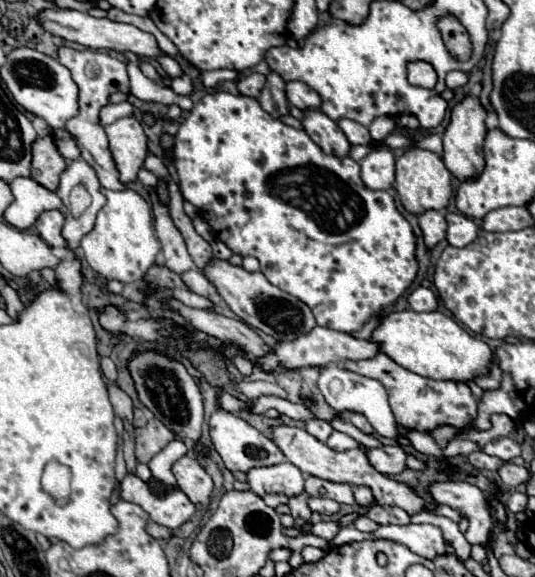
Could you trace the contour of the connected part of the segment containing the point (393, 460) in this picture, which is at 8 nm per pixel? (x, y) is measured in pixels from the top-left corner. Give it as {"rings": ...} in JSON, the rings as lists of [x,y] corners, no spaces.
{"rings":[[[385,445],[381,449],[369,449],[367,459],[379,473],[385,473],[385,475],[399,475],[407,467],[405,465],[407,453],[401,445],[395,445],[395,447]]]}

